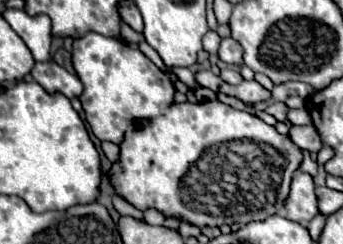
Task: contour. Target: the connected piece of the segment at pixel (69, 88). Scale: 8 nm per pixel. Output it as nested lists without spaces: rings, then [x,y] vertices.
[[[55,61],[35,63],[31,77],[47,91],[47,93],[63,93],[67,99],[79,97],[83,91],[83,85],[79,83],[79,77],[75,73],[65,71]]]

